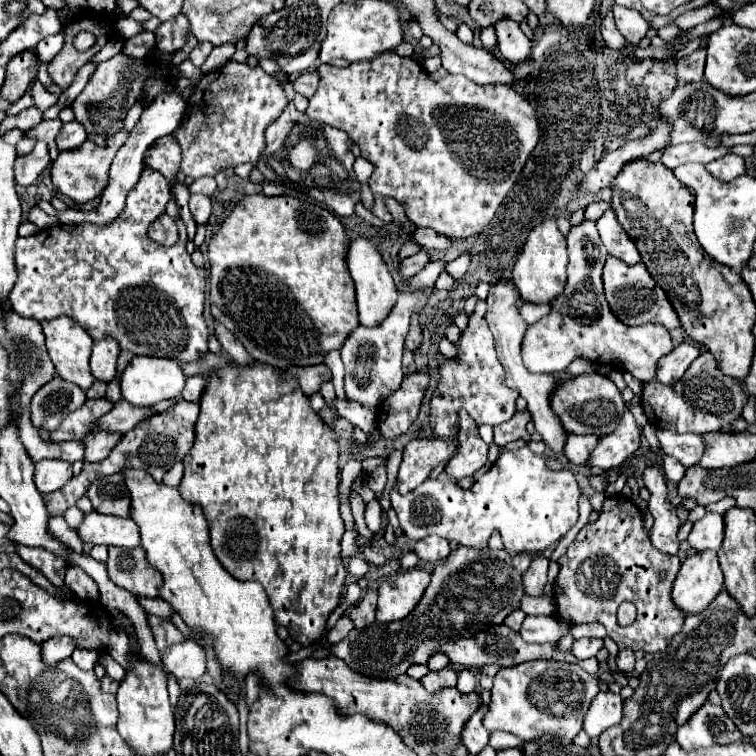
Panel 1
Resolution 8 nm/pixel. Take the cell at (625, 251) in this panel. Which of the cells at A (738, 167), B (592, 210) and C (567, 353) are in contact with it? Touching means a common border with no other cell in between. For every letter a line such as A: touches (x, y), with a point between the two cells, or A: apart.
A: apart
B: touches (603, 214)
C: touches (600, 238)

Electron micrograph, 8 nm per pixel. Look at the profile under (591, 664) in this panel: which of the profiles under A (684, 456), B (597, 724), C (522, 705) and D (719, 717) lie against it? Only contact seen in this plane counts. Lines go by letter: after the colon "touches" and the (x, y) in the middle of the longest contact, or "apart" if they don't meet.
A: apart
B: apart
C: touches (555, 661)
D: apart

